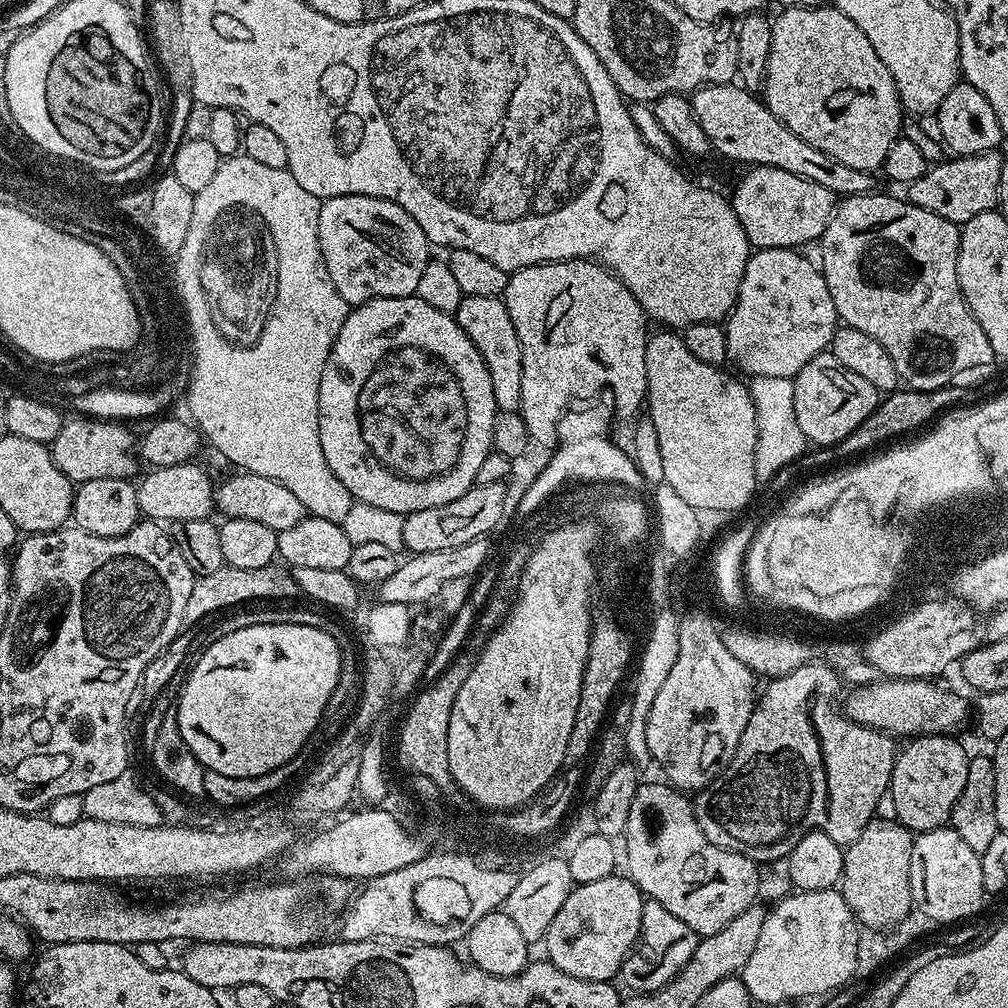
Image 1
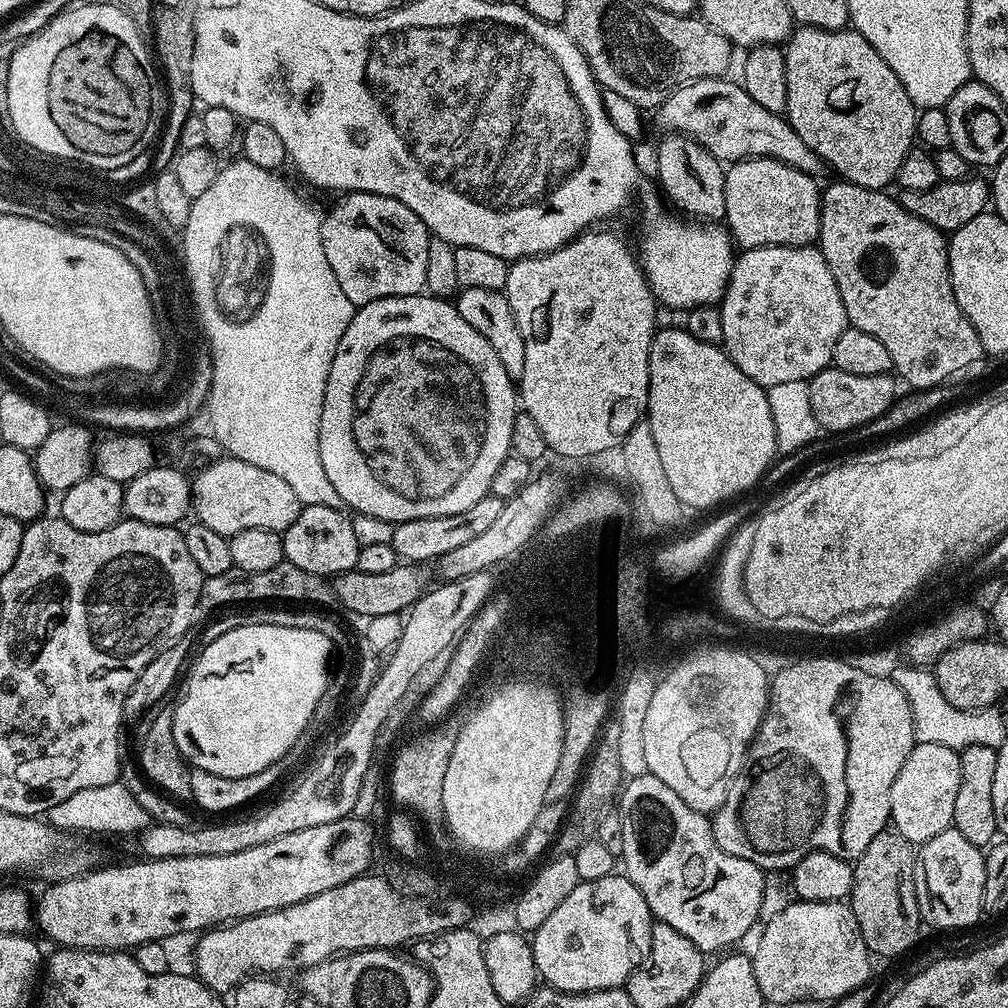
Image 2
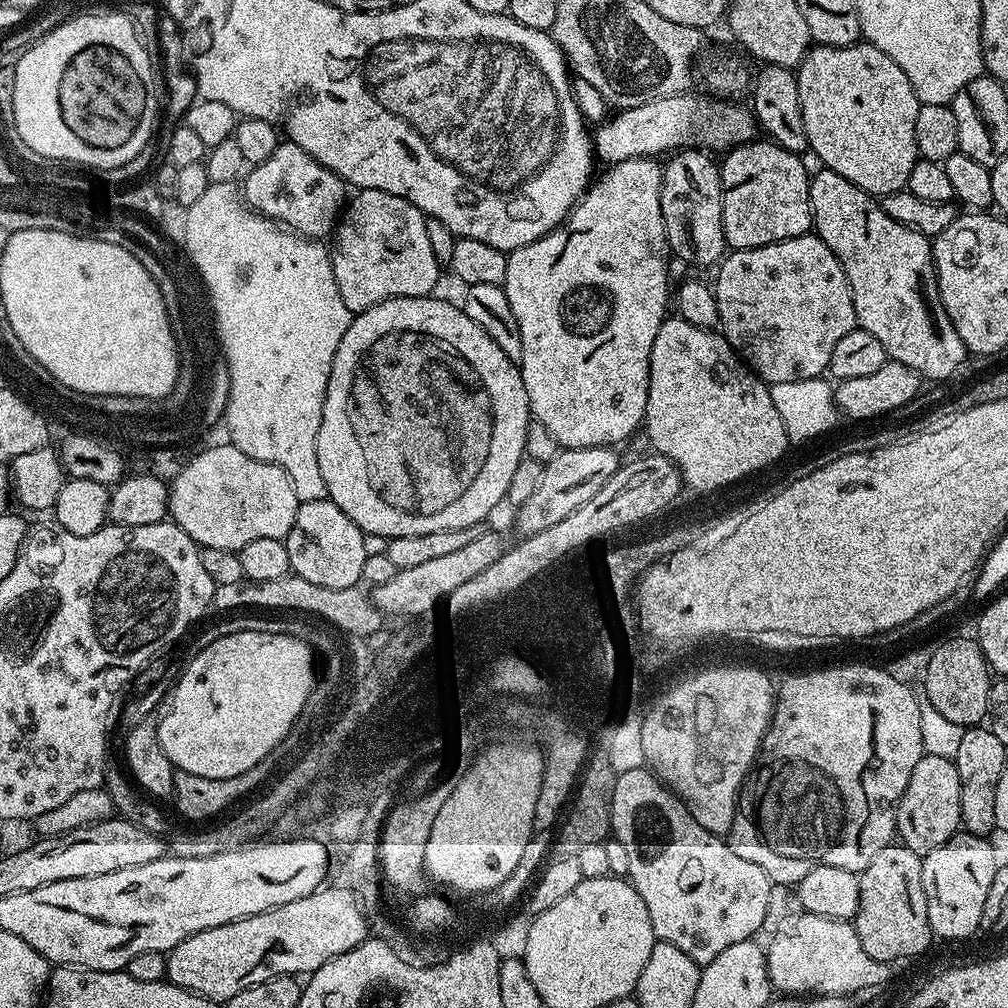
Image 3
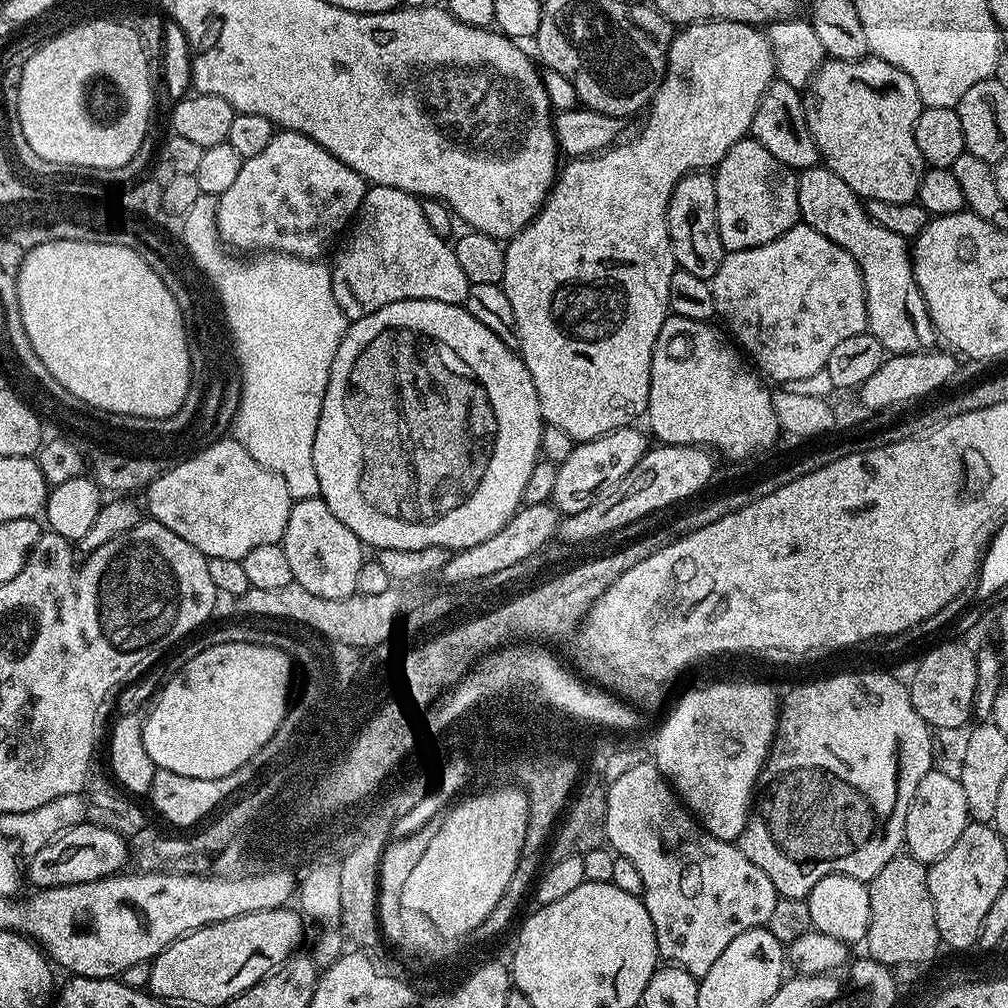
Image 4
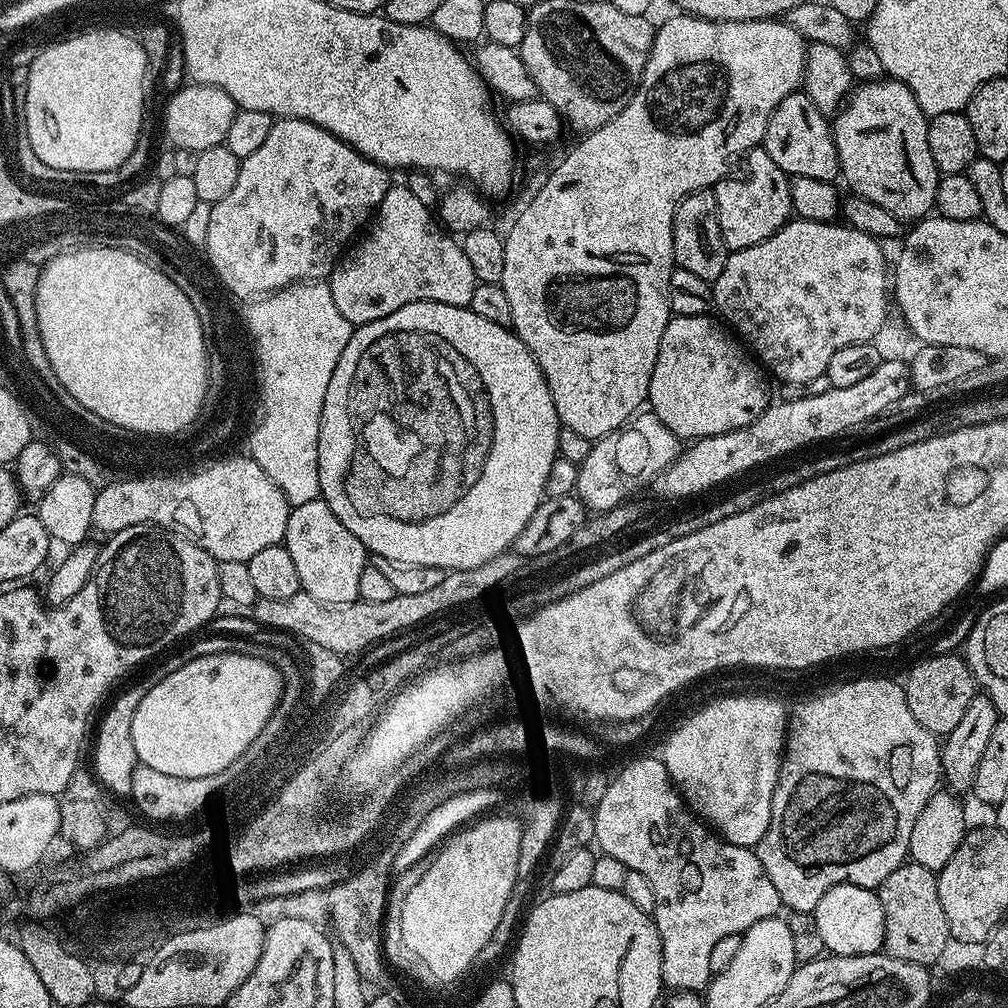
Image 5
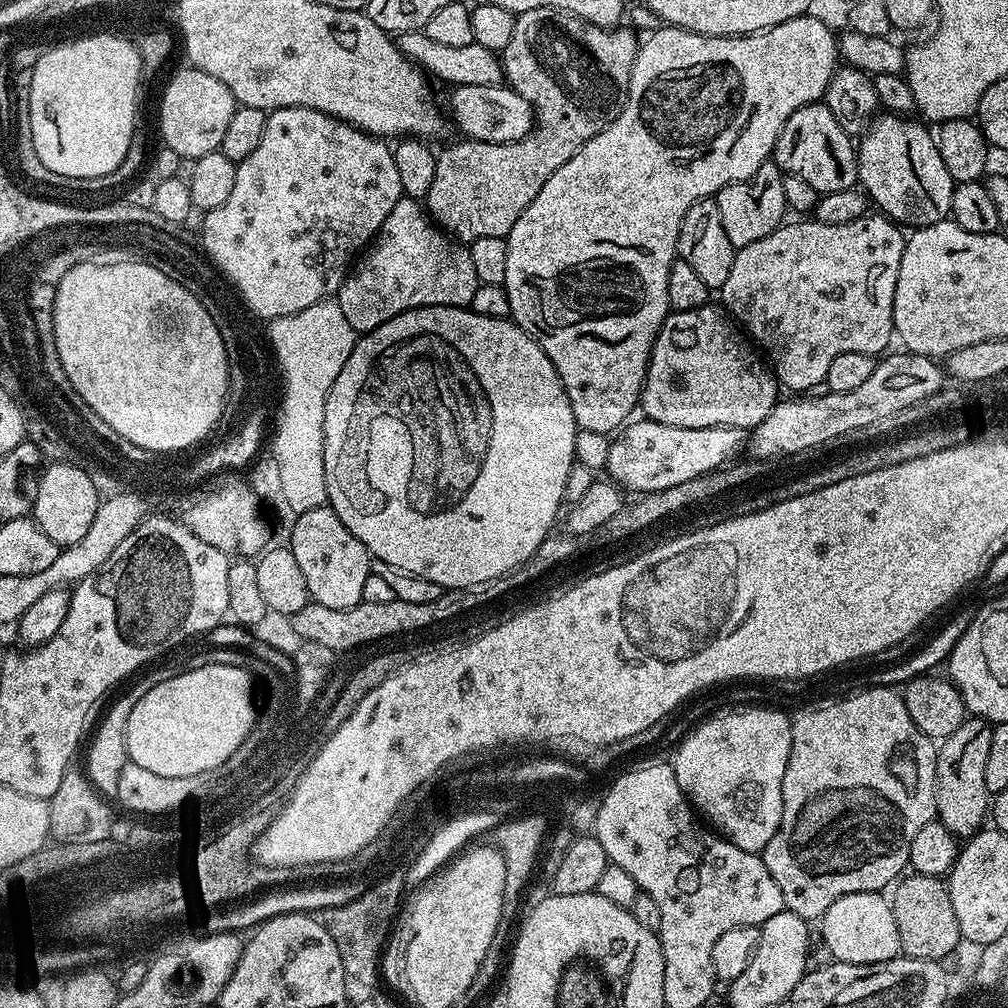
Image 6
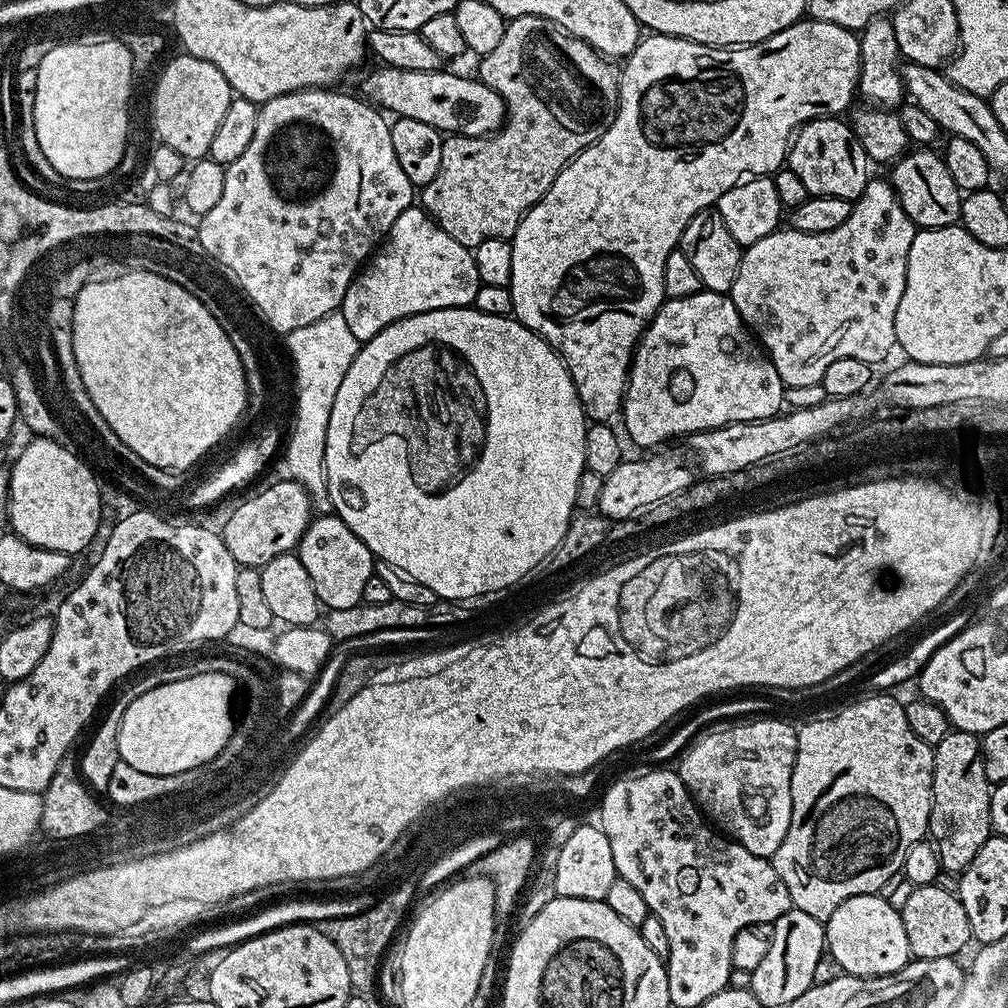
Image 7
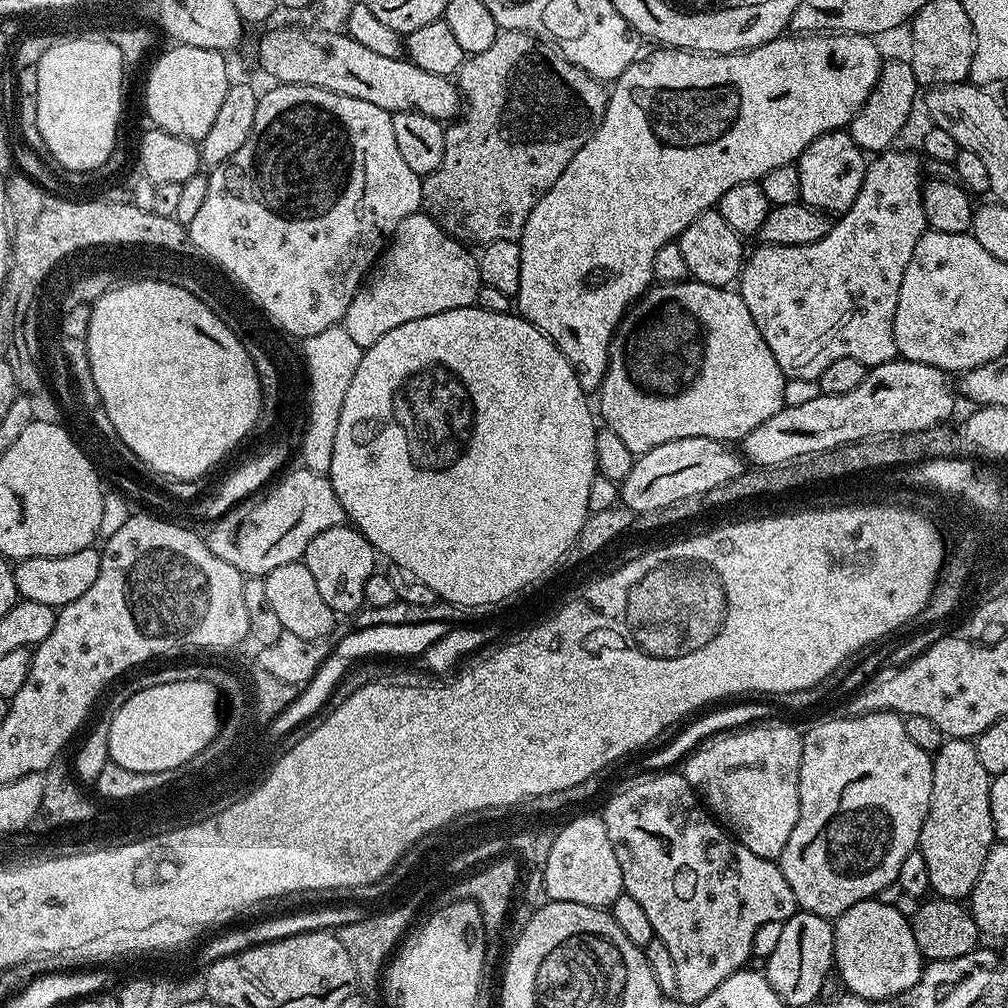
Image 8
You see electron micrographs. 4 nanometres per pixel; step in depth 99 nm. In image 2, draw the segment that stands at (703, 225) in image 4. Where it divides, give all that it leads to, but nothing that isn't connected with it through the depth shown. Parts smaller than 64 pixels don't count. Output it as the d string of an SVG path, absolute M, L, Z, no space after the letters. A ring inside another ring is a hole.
M669 131L664 135L668 136L662 137L660 145L656 148L656 176L660 179L659 187L662 189L663 199L677 213L693 221L723 221L726 206L725 165L698 142L683 136L680 132Z

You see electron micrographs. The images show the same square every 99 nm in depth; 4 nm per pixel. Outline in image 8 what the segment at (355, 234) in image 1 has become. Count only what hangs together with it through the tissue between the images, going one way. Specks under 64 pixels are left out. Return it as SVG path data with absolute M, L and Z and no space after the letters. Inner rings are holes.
M423 211L410 214L398 222L398 230L394 230L392 239L388 241L380 259L372 265L362 287L354 294L350 306L346 310L342 327L360 348L374 346L382 334L394 330L394 326L402 326L402 322L414 322L414 318L426 318L430 314L442 314L446 310L471 308L479 301L480 266L475 255L468 252L461 241L448 235L439 224L433 222L431 216Z

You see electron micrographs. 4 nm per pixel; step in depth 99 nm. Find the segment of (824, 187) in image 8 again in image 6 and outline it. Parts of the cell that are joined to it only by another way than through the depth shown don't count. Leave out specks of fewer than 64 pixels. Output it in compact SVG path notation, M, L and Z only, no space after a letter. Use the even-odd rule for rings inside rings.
M817 102L794 110L794 114L786 118L786 126L782 126L782 134L778 134L774 162L781 172L803 178L814 186L816 193L823 194L857 187L860 175L856 150L853 137L838 126L838 118L830 114L828 105Z

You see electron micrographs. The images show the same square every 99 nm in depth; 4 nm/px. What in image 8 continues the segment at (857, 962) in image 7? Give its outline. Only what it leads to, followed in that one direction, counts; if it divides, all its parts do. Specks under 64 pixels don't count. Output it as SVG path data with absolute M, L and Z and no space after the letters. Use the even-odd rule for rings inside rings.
M883 899L863 900L842 915L835 917L834 931L834 968L845 989L853 996L861 996L867 1000L889 1000L891 996L910 990L920 981L922 957L918 950L918 942L912 933L909 917L903 916L892 904L883 904Z

